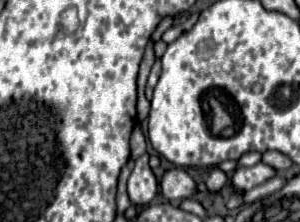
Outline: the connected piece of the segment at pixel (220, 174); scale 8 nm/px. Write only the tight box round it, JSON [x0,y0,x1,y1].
[205,168,227,194]

